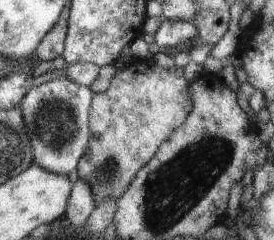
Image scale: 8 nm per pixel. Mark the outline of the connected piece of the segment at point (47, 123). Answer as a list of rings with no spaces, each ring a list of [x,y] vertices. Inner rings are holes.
[[[67,77],[35,84],[19,103],[25,131],[33,149],[33,164],[57,175],[68,176],[77,169],[91,137],[89,115],[93,95],[90,87],[79,86]]]

